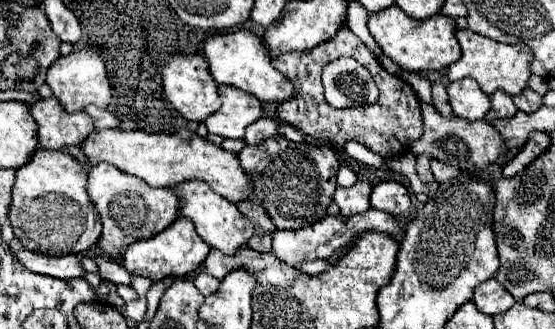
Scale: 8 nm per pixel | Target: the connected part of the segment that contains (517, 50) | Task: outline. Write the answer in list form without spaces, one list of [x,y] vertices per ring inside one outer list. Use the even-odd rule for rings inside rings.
[[[457,30],[455,32],[457,40],[459,40],[459,46],[461,46],[461,60],[451,64],[449,66],[449,80],[455,82],[455,80],[461,80],[461,78],[475,78],[481,86],[481,90],[491,96],[495,90],[505,90],[507,94],[519,94],[525,86],[527,86],[527,80],[529,80],[529,62],[531,62],[531,50],[525,46],[525,44],[501,44],[497,40],[491,40],[491,38],[485,38],[485,36],[479,36],[471,30]]]

